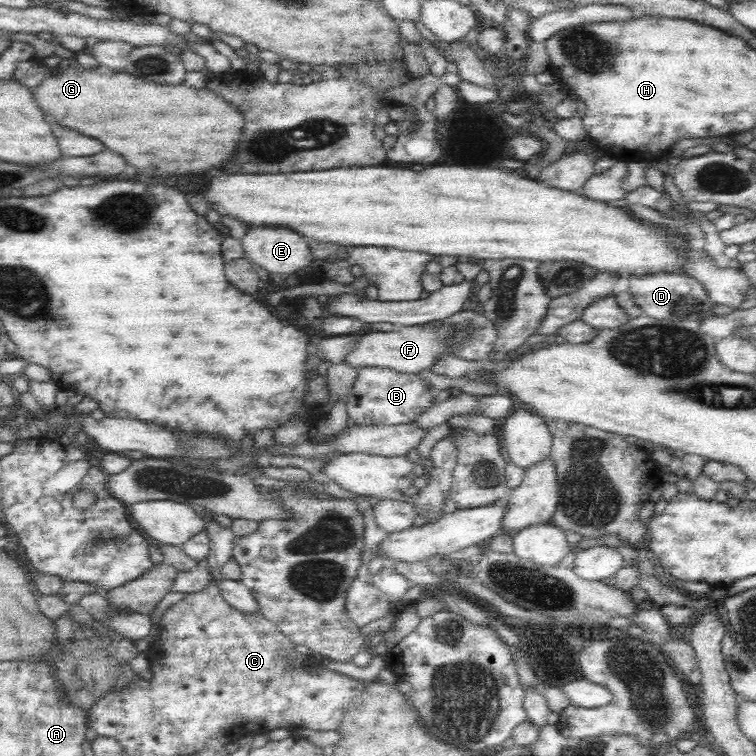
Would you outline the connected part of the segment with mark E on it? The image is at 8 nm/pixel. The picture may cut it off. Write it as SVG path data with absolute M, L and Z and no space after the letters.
M270 226L249 228L240 239L240 243L242 243L242 251L244 251L243 257L248 259L252 265L266 270L270 275L294 274L300 268L309 266L310 261L314 259L306 238L288 228L271 228Z

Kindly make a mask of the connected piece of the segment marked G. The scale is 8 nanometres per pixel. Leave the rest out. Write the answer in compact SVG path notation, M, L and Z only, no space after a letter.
M56 62L52 76L34 90L33 97L41 109L48 110L54 116L58 124L100 140L106 148L118 152L138 172L148 176L202 172L222 166L236 156L234 152L244 128L242 112L206 87L192 88L184 83L152 84L127 72L116 72L100 65L85 69L77 64Z

